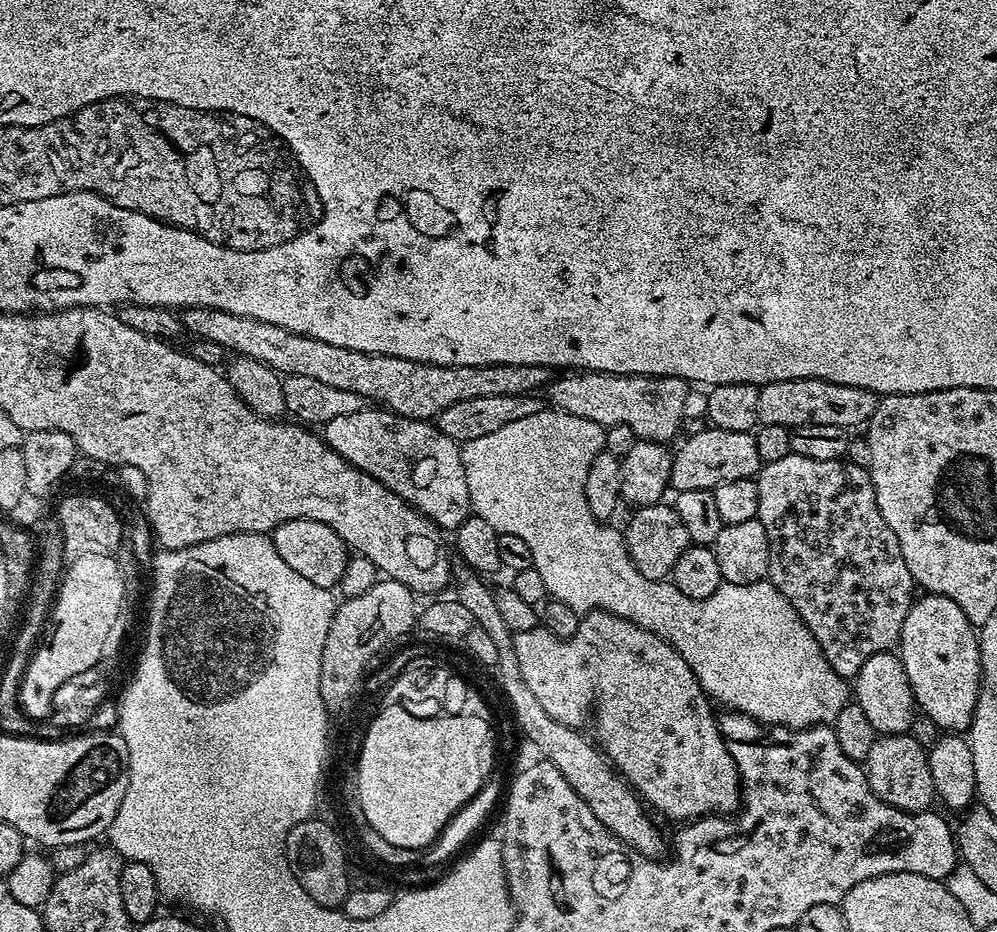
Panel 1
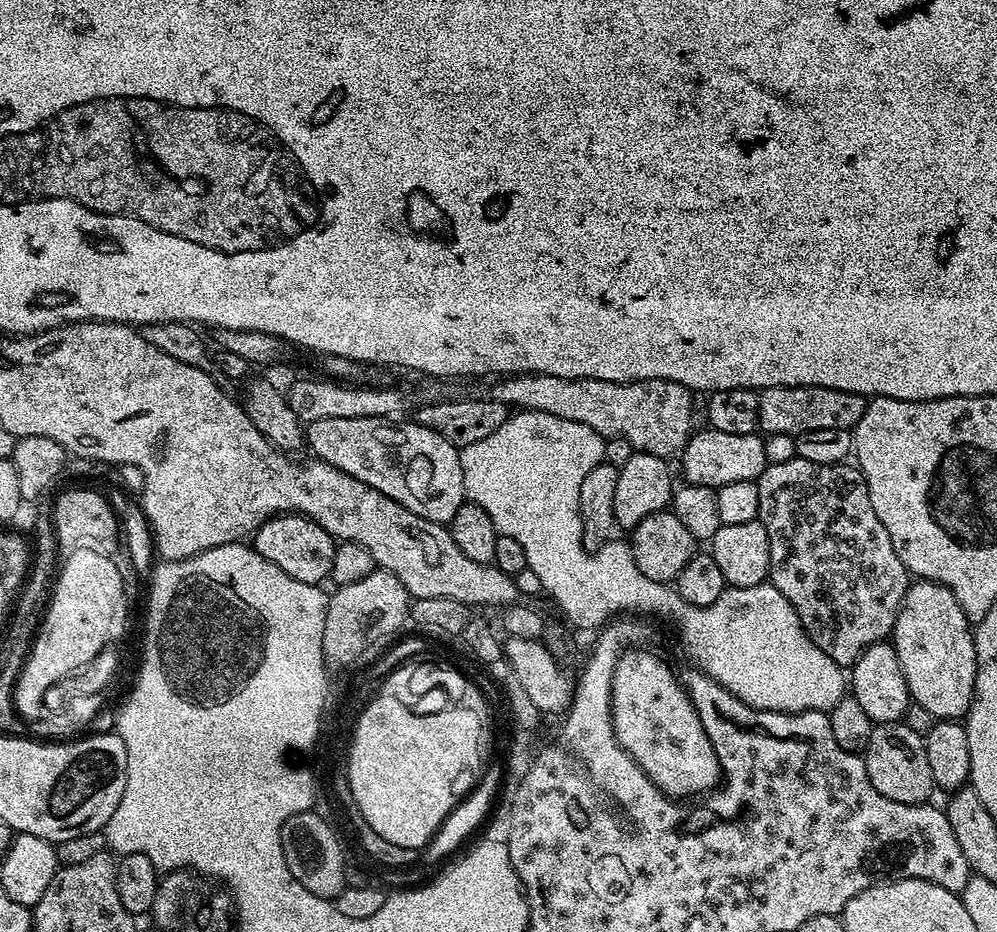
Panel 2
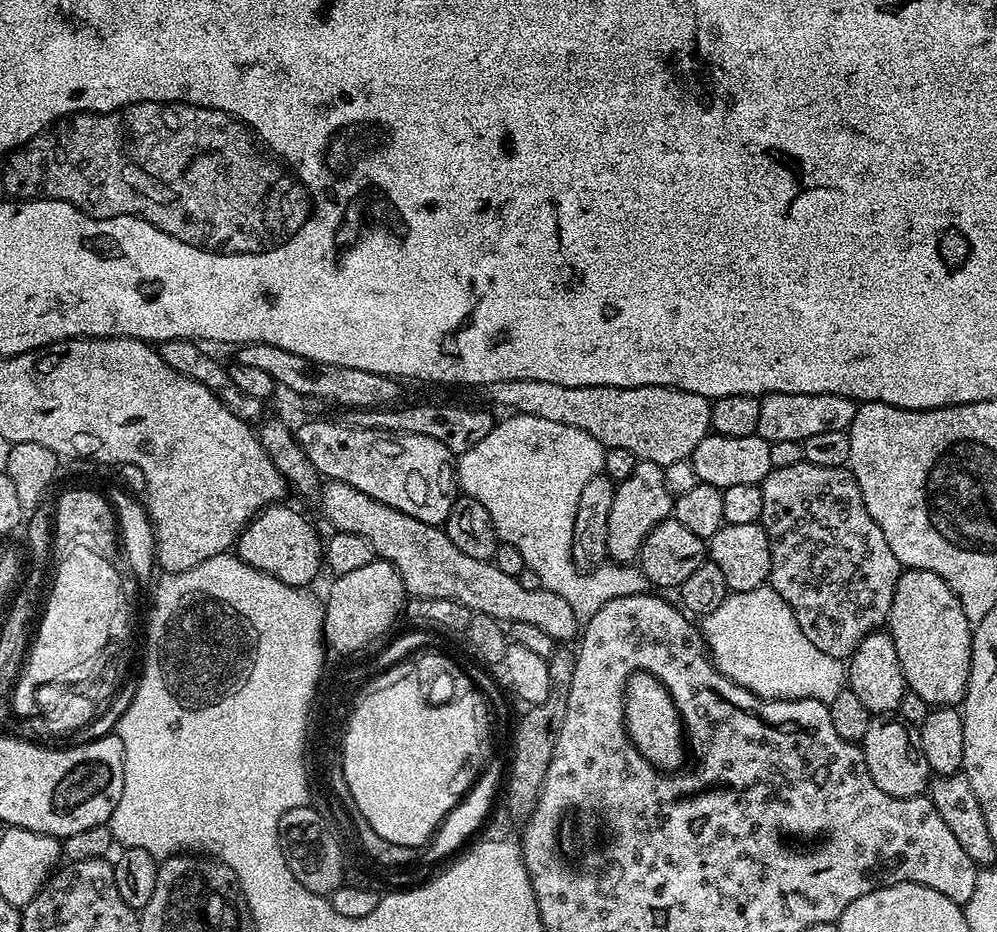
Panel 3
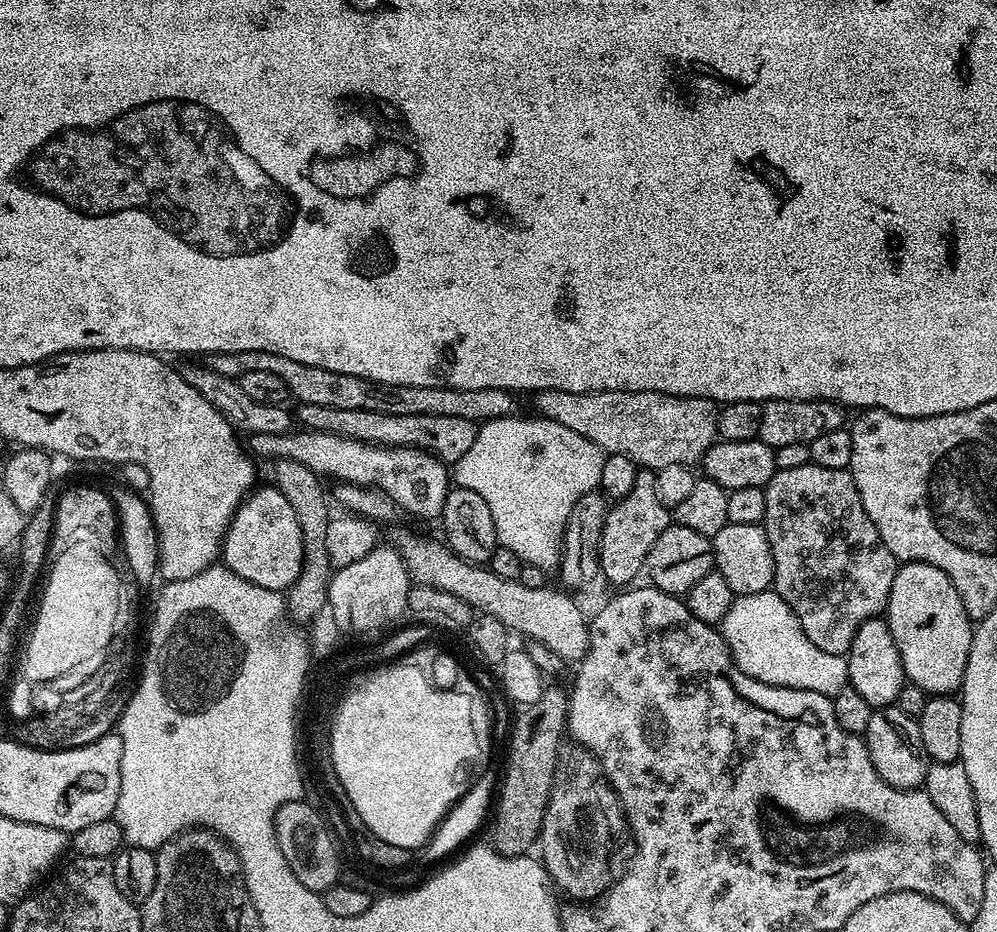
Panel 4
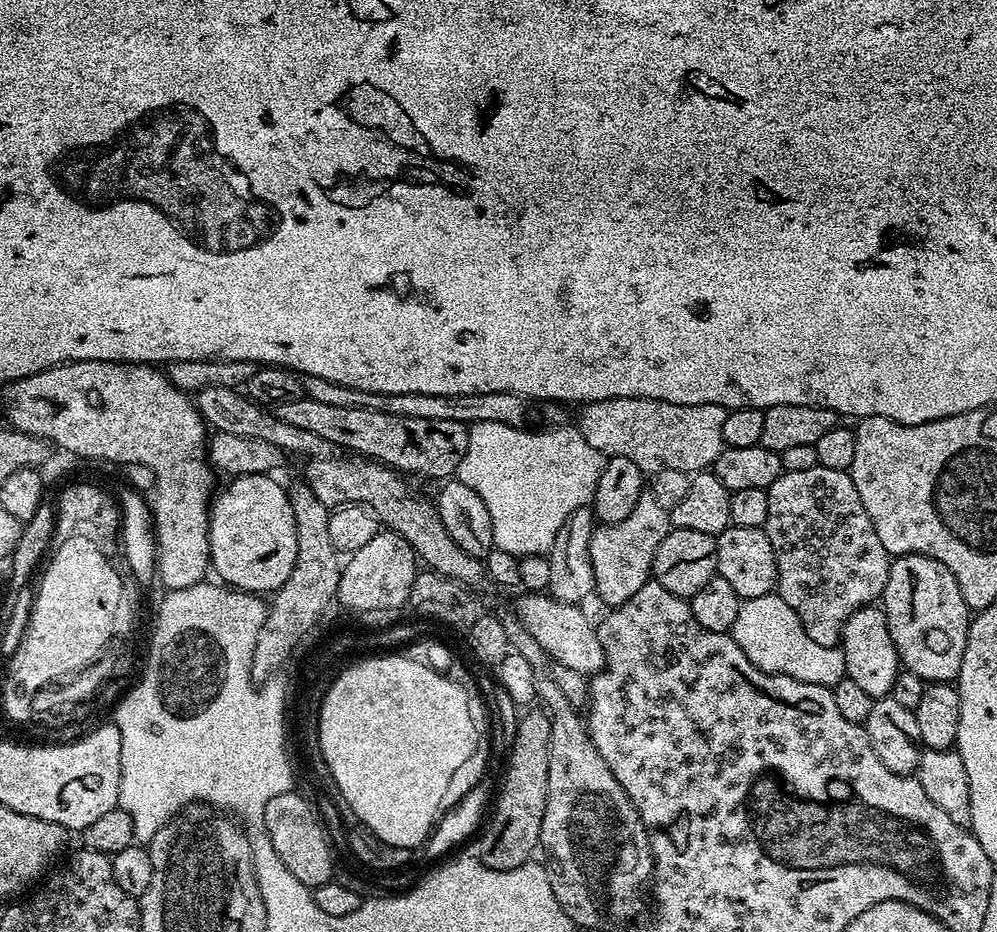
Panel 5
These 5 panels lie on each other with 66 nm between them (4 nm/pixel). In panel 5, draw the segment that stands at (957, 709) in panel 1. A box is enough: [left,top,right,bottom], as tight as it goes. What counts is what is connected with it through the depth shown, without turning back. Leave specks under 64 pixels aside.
[882,556,970,684]

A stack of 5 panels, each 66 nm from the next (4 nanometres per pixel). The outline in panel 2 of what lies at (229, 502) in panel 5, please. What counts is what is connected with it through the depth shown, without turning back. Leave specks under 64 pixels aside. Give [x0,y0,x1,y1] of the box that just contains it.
[254,514,337,584]

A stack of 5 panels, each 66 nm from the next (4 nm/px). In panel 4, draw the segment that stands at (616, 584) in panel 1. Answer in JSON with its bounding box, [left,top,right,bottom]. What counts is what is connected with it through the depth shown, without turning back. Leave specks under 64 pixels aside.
[454,416,849,697]

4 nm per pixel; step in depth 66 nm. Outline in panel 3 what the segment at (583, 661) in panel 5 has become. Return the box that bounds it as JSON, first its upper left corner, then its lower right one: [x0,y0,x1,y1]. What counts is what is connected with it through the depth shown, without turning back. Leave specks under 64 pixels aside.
[318,480,578,642]

